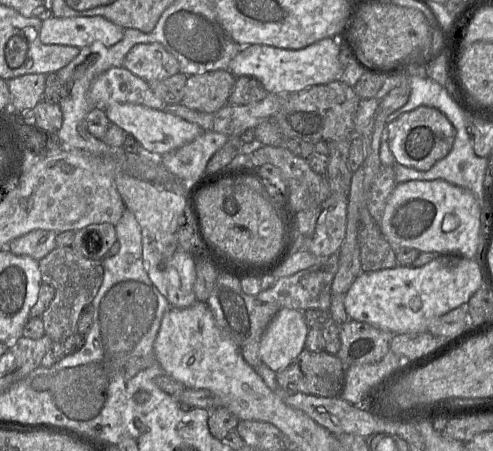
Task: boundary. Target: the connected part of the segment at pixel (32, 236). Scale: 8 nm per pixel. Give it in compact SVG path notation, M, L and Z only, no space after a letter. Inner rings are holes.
M33 230L12 240L8 249L16 256L29 256L39 261L57 247L55 237L52 231Z

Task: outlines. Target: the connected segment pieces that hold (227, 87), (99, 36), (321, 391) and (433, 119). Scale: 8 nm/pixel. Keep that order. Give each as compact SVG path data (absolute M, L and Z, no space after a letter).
M216 70L187 77L181 104L191 110L215 114L225 105L236 77L227 70Z
M101 16L57 18L43 20L39 33L45 45L73 46L79 49L100 43L110 47L124 35L124 28Z
M304 349L289 366L276 372L276 380L285 394L339 397L347 368L337 355Z
M420 106L401 114L387 125L388 146L396 163L418 171L429 170L450 152L456 130L438 109Z

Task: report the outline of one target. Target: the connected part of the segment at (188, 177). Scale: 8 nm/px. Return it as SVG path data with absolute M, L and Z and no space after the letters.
M212 130L204 131L193 141L158 157L161 165L183 182L193 182L204 176L210 158L221 149L229 137Z

